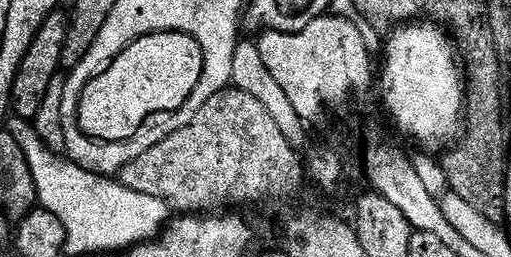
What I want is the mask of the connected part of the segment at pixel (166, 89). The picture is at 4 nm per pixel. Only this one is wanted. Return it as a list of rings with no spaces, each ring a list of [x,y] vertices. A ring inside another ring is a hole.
[[[163,32],[143,36],[79,94],[76,102],[79,126],[87,137],[98,141],[131,138],[148,118],[179,109],[190,100],[203,70],[204,52],[191,34]]]

